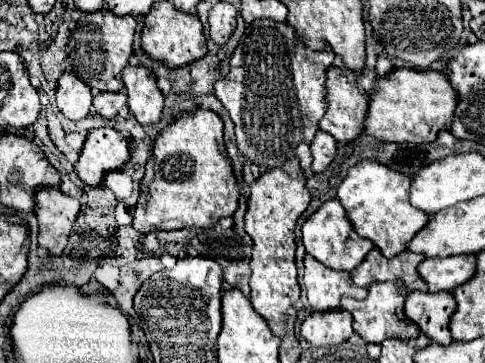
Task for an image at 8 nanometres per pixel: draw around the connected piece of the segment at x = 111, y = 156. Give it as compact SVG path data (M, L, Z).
M105 126L105 128L93 128L87 134L87 140L83 144L81 156L79 156L77 164L75 164L75 172L77 172L77 176L85 184L99 186L105 172L109 172L109 170L121 170L127 162L129 162L129 144L127 144L127 140L115 128L109 128L109 126Z

